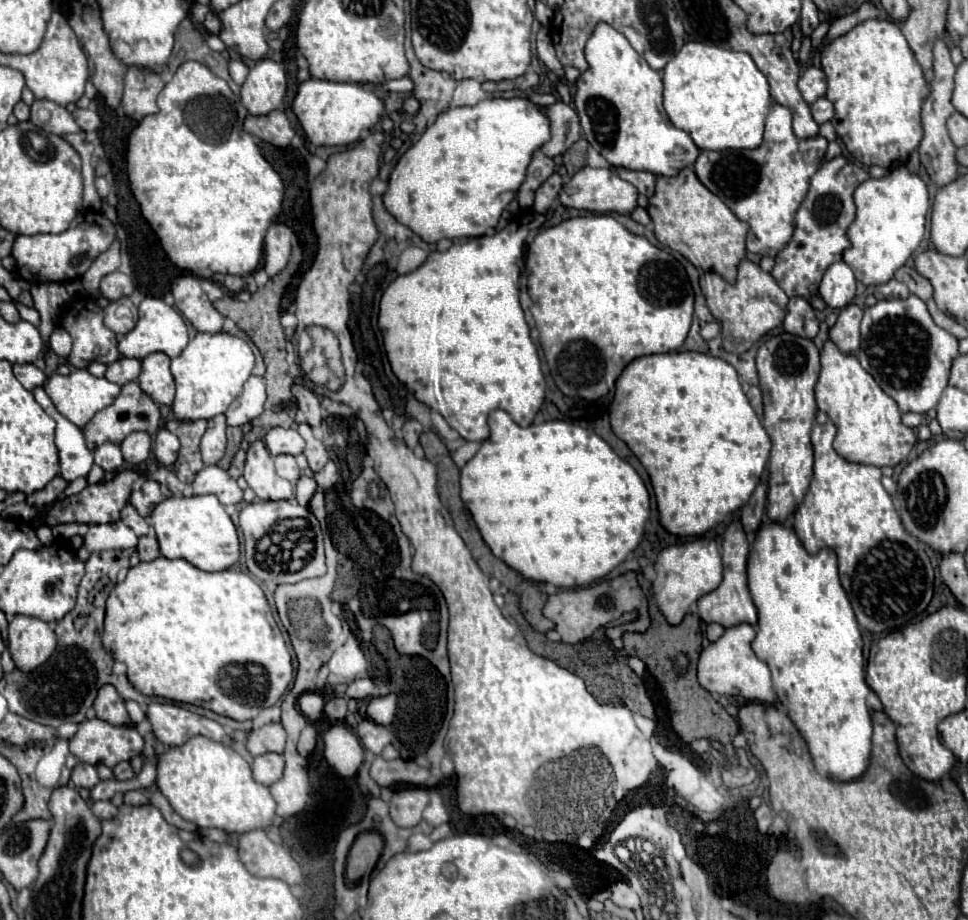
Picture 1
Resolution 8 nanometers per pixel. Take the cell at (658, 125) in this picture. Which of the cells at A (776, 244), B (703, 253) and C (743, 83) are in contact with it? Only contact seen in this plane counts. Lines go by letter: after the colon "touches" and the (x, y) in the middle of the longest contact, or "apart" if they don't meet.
A: touches (696, 158)
B: touches (675, 174)
C: touches (670, 119)

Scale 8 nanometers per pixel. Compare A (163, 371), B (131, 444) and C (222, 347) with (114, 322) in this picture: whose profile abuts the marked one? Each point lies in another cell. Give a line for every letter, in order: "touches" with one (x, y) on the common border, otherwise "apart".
A: apart
B: apart
C: apart

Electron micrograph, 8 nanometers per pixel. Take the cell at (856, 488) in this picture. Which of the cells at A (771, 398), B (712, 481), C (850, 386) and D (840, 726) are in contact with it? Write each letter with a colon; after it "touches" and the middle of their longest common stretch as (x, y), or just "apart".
A: touches (812, 469)
B: apart
C: touches (843, 456)
D: touches (837, 571)

